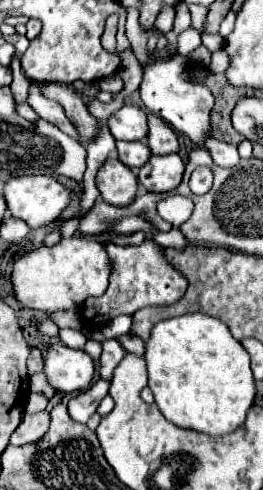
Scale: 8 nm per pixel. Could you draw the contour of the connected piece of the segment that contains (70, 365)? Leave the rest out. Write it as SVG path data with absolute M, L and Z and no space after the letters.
M54 342L44 358L44 374L58 392L86 390L94 376L94 362L84 350L72 350Z

